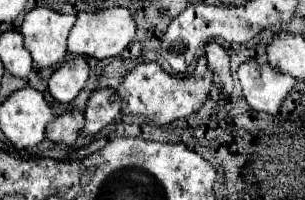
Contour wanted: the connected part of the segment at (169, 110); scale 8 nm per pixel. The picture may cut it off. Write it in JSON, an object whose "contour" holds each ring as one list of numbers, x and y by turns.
{"contour":[[140,63,124,77,116,93,124,101,122,105,124,113,142,115,154,119,160,125,166,125,176,119,194,115,208,99,210,87,212,87,212,71,206,65,198,65,196,71,190,75,168,75,158,63]]}

